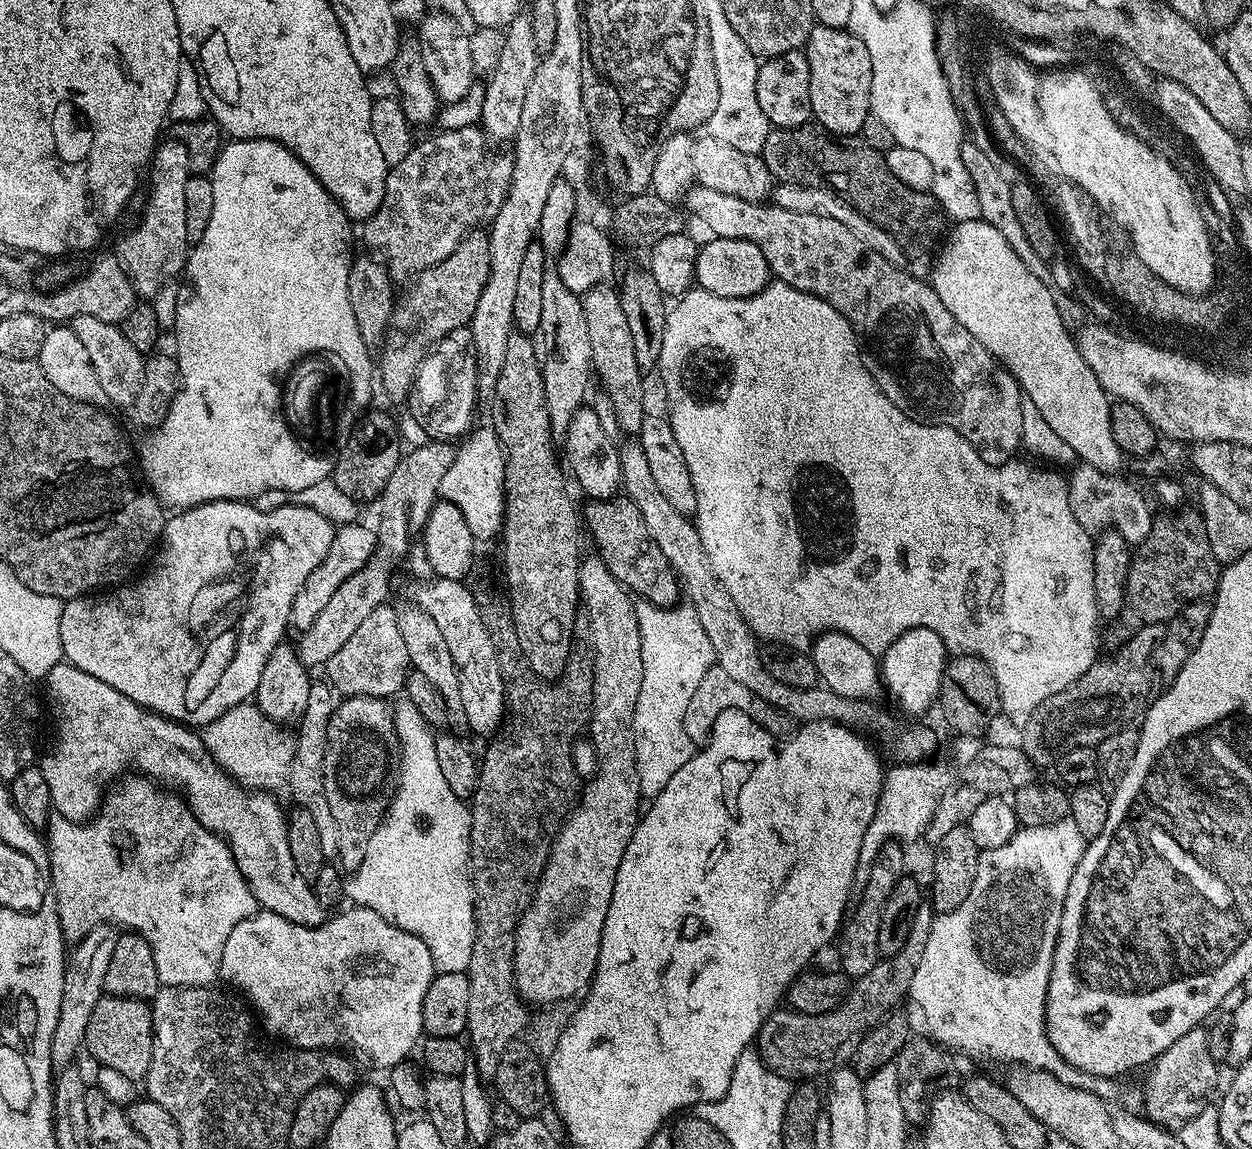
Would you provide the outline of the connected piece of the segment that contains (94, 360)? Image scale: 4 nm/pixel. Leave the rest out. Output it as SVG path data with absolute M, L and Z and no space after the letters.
M90 314L76 316L70 321L70 327L74 334L78 334L78 342L86 346L86 354L90 354L90 366L94 366L94 374L98 374L105 399L120 408L131 409L142 387L145 357L141 349L136 347L127 331L123 332L123 327L102 322Z

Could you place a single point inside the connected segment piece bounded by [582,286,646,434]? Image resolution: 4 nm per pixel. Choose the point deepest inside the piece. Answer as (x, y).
(613, 358)

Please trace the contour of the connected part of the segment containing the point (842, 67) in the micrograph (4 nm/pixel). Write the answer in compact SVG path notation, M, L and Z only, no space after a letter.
M816 24L802 51L810 66L812 120L839 136L860 136L864 123L870 120L872 110L872 63L870 50L866 50L866 42L855 37L848 28Z

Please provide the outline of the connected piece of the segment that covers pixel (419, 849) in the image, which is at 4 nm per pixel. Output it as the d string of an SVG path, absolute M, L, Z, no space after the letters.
M407 698L401 699L400 705L395 705L394 715L396 733L400 739L400 770L396 796L378 830L374 830L370 855L366 861L366 907L374 910L374 914L382 914L386 922L422 938L440 972L467 972L476 941L476 910L470 879L472 814L469 805L454 796L438 768L433 725L422 716L418 706L414 706Z

